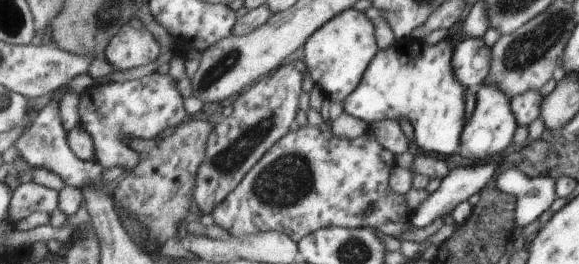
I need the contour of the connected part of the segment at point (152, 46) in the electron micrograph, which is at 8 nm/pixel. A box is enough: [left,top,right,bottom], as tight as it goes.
[102,25,160,70]

